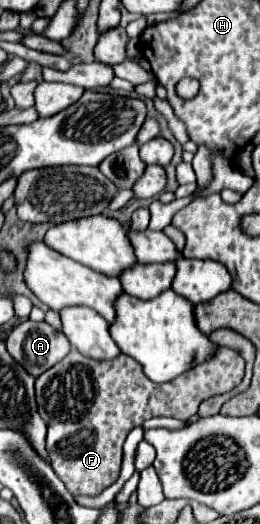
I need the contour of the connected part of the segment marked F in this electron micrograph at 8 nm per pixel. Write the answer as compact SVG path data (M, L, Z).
M220 347L212 357L212 361L198 365L196 369L186 371L182 377L162 385L152 383L142 373L142 367L128 355L120 355L110 361L94 361L80 355L78 349L72 349L66 359L58 361L58 365L50 367L46 373L36 377L36 403L38 403L38 413L44 417L48 425L46 451L54 467L54 473L60 477L66 489L76 497L100 495L106 487L110 487L118 479L120 463L122 463L122 443L134 427L142 425L146 419L152 417L190 419L198 413L198 405L204 399L230 391L242 381L242 377L244 377L244 361L240 353L228 347Z

